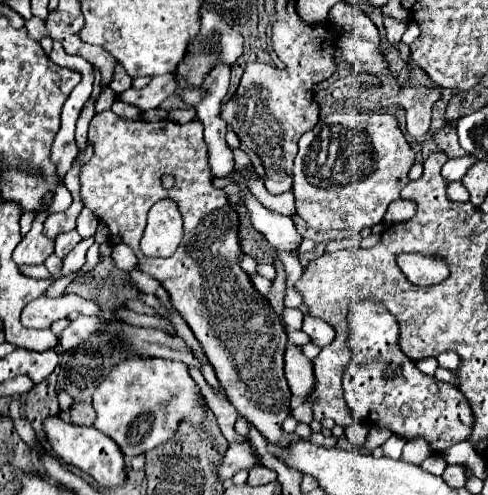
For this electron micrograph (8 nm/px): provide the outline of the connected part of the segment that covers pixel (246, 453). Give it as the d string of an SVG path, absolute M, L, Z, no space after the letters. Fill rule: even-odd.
M249 439L245 441L235 441L227 453L225 453L225 459L219 467L219 477L221 479L229 479L233 477L237 471L249 471L257 465L257 453L255 453L255 447L251 445Z

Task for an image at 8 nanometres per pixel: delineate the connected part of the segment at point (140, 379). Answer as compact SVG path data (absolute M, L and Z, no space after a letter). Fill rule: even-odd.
M157 357L123 359L111 367L111 373L93 393L93 409L97 411L95 429L111 437L125 457L131 459L173 439L183 421L203 429L209 411L201 397L199 385L191 379L187 365L181 361Z

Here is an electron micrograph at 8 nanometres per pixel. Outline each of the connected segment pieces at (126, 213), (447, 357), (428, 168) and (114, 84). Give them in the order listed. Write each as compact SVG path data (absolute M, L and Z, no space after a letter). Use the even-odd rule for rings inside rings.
M107 109L91 119L89 141L95 147L95 155L87 165L81 167L81 175L79 175L81 181L79 193L83 205L91 209L101 223L107 225L109 241L113 245L121 241L129 245L139 259L139 269L151 275L153 279L157 279L167 289L173 307L181 313L181 317L187 321L187 325L199 339L233 407L237 407L239 415L249 419L249 423L259 429L259 433L267 439L269 447L277 455L283 455L289 449L289 443L293 443L293 437L287 431L283 431L283 421L289 415L289 399L291 399L291 391L283 375L283 353L287 347L287 333L279 315L273 311L267 299L253 287L251 277L239 265L241 257L245 255L239 245L239 215L231 209L227 193L213 185L213 173L209 167L209 149L203 139L201 121L193 119L185 125L179 125L169 119L147 123L141 119L119 117L117 113ZM165 173L171 173L175 177L175 187L169 191L161 187L161 175ZM163 197L171 197L181 205L185 235L181 245L171 257L151 259L141 253L139 241L143 237L143 229L147 223L147 211L155 201Z
M445 351L437 357L439 361L439 367L445 367L449 371L455 371L455 367L459 367L459 355L455 355L453 351Z
M431 153L427 159L425 159L425 163L423 163L423 173L441 173L441 167L443 167L443 163L447 161L447 155L445 153Z
M115 61L115 71L113 71L113 81L111 81L111 89L117 93L123 93L125 89L131 87L131 77L127 75L127 71L121 67L119 61Z

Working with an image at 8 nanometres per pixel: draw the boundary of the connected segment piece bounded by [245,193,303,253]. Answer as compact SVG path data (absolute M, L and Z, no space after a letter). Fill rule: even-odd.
M245 193L245 205L251 213L251 223L257 231L265 235L265 239L277 249L285 251L297 251L299 243L303 241L301 235L295 229L295 223L291 217L285 217L281 213L265 209L259 201L253 199L251 193Z

